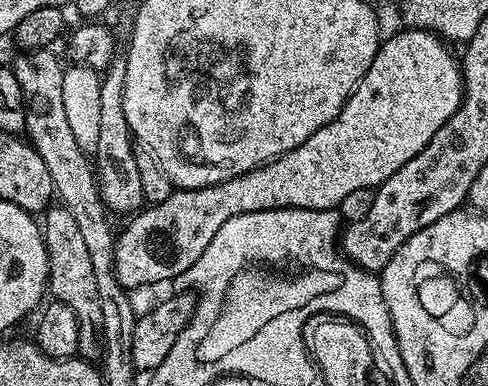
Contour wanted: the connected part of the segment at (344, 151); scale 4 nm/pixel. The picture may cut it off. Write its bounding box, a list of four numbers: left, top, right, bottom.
[113,28,465,292]

